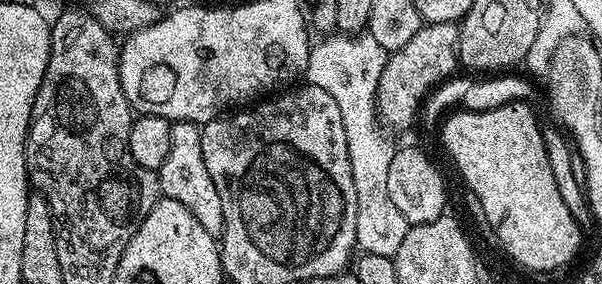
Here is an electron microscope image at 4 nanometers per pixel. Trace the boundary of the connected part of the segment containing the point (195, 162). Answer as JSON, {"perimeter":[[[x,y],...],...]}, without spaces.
{"perimeter":[[[175,121],[171,127],[171,152],[168,153],[163,167],[159,170],[159,180],[161,191],[164,196],[175,199],[175,203],[183,203],[195,219],[199,219],[203,231],[213,238],[220,238],[225,224],[223,223],[223,202],[219,199],[219,191],[215,191],[215,182],[212,181],[211,175],[207,175],[207,163],[203,163],[203,143],[201,142],[201,125],[191,121]]]}

